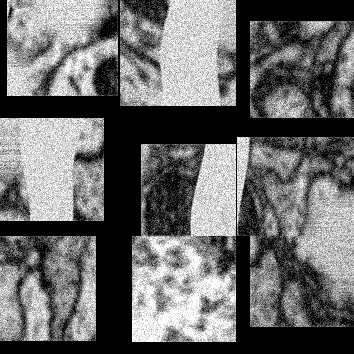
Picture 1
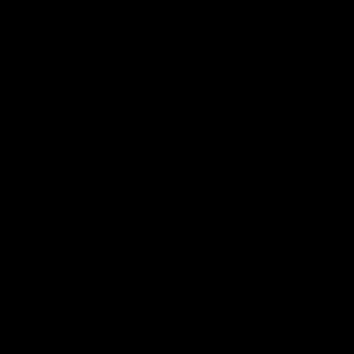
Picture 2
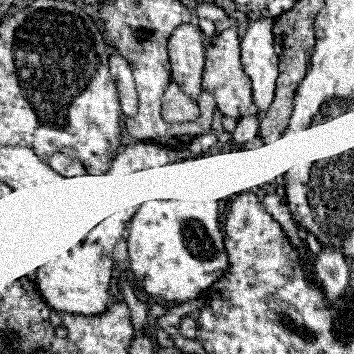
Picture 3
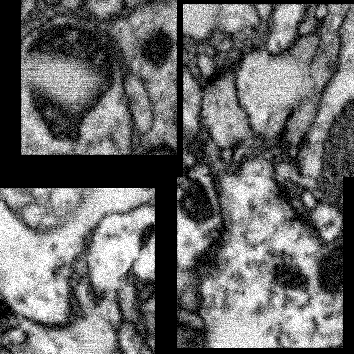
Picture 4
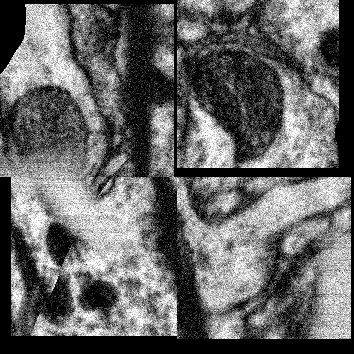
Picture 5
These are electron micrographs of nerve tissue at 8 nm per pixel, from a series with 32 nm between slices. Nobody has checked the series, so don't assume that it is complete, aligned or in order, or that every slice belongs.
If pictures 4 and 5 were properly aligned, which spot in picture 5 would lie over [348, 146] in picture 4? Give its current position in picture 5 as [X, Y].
[61, 135]

